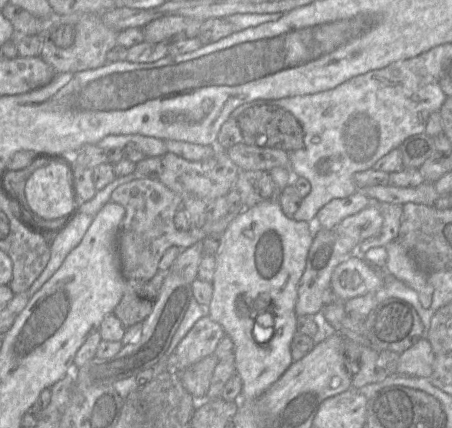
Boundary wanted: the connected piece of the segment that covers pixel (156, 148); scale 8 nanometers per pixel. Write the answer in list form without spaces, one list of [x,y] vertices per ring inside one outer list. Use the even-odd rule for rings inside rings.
[[[139,134],[108,135],[101,139],[96,146],[106,150],[133,148],[144,153],[146,157],[162,157],[168,152],[164,140]]]

